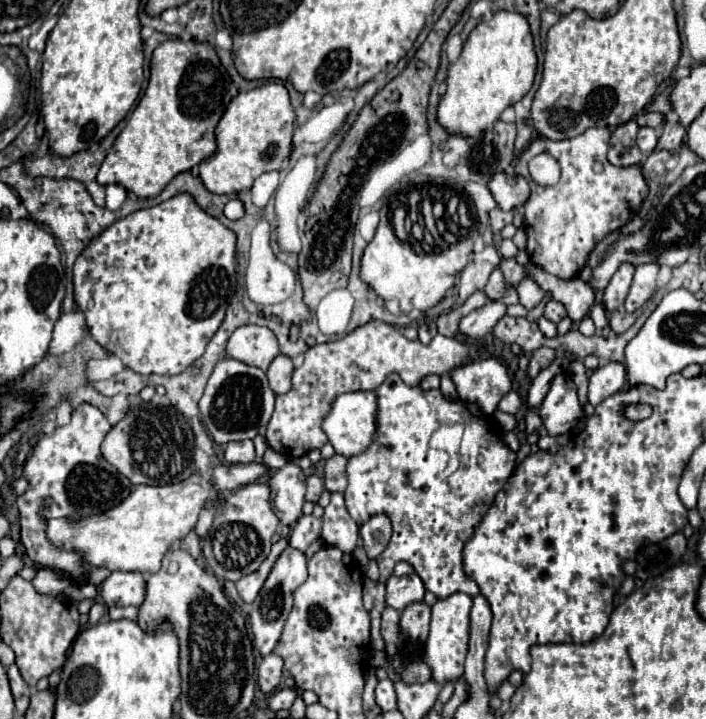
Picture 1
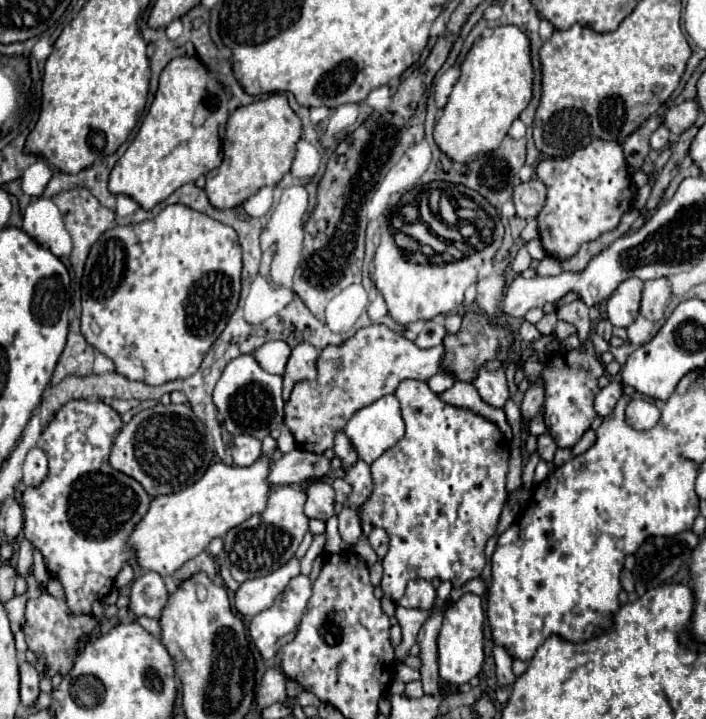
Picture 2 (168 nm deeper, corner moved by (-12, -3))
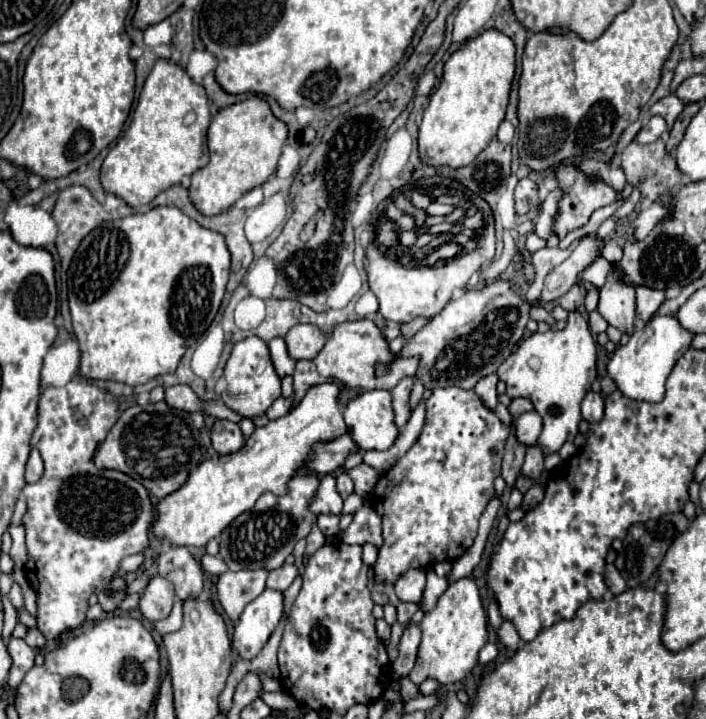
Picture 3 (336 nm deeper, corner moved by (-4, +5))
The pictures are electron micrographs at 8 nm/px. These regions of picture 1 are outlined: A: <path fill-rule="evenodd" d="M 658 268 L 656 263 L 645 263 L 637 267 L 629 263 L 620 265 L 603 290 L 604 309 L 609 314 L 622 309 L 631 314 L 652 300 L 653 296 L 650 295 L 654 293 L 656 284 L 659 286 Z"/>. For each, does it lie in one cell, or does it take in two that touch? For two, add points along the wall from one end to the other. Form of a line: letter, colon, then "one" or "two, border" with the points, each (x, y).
A: two, border (635, 267), (623, 302), (623, 308)

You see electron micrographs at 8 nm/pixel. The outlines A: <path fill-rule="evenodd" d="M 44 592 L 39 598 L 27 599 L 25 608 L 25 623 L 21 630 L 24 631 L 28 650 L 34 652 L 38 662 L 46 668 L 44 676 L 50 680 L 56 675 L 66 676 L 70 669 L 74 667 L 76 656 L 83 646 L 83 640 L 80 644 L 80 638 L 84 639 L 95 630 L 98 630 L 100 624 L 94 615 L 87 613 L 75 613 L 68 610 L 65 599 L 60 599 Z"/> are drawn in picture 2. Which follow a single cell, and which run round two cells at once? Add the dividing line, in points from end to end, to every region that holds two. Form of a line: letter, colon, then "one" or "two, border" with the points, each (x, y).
A: one

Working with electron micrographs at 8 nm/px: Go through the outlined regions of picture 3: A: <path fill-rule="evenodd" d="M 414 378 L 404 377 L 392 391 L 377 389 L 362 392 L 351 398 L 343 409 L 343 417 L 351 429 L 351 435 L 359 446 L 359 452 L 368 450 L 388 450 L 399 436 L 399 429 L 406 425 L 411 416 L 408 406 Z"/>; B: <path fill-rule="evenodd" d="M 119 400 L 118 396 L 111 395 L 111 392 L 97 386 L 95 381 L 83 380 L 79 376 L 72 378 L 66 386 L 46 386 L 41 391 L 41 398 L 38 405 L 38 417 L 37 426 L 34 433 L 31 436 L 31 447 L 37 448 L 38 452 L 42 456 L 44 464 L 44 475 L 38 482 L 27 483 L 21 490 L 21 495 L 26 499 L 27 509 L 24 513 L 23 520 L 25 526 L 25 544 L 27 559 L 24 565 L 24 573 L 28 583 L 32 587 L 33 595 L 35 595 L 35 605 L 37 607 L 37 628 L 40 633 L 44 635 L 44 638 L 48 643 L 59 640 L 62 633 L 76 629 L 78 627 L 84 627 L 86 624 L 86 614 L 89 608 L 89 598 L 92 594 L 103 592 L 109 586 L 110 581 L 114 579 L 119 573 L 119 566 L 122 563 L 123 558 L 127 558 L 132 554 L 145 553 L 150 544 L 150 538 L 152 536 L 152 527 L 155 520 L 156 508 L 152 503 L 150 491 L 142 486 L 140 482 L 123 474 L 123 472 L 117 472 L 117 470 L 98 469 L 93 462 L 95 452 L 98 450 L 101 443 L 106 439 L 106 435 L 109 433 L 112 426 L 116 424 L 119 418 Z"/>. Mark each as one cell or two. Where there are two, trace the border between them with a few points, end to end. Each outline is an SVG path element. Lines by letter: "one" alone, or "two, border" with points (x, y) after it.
A: two, border (391, 391), (394, 422), (399, 428)
B: one

